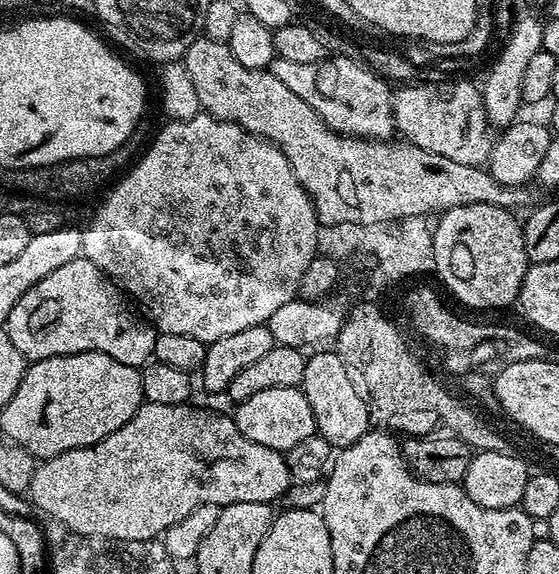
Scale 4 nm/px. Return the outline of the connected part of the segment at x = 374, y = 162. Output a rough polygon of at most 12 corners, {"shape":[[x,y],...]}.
{"shape":[[196,39],[207,115],[286,154],[321,225],[388,226],[529,185],[407,142],[330,130],[270,70]]}

